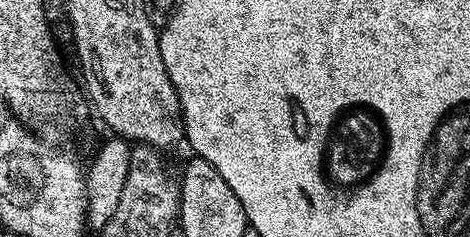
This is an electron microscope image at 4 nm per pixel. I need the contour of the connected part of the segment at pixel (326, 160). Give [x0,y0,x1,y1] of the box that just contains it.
[317,101,393,197]

